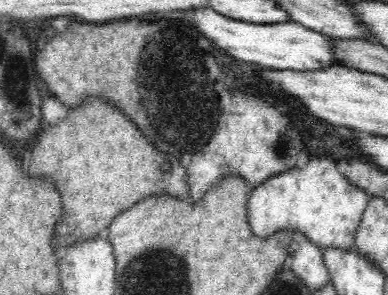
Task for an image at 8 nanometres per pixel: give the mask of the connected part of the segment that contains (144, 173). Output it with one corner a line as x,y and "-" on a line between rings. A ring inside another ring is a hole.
99,97
85,99
79,108
67,108
59,120
43,120
39,132
35,133
31,172
47,172
51,180
55,180
55,188
59,188
63,204
63,216
55,226
53,246
59,248
61,255
64,248
71,244
82,243
83,240
96,239
113,219
123,213
123,208
131,208
135,200
146,199
153,195
171,195
173,199
191,200
186,170
175,156
163,156
143,133
135,128
121,110
107,104
107,100

